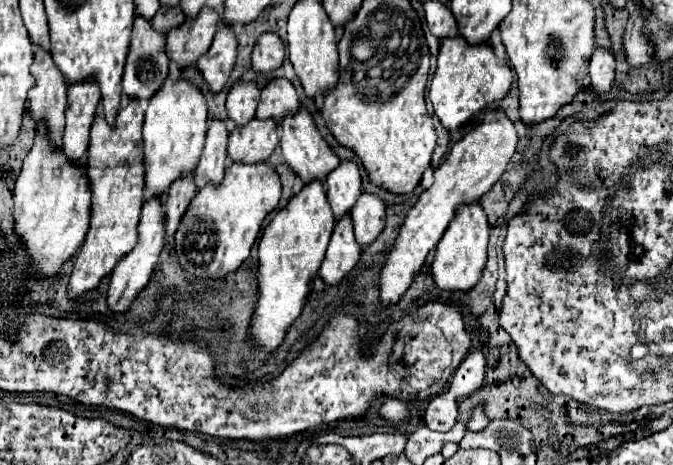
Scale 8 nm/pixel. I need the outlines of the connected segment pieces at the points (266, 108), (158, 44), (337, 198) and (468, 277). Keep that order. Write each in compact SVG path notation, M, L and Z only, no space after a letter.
M276 78L262 88L262 98L256 110L256 118L282 120L288 112L298 108L298 94L290 80Z
M136 14L134 26L132 26L132 38L130 38L130 50L126 56L124 76L122 76L122 88L126 96L136 96L142 100L152 98L152 94L162 86L164 78L168 76L168 54L166 54L166 36L164 32L158 32L152 28L152 24Z
M342 160L326 178L326 194L336 220L350 212L362 192L362 178L356 162Z
M478 202L462 204L456 208L456 214L450 222L450 228L444 232L442 240L436 246L436 254L432 260L434 282L442 290L470 290L482 276L486 264L486 248L488 248L490 224L486 220L486 212Z

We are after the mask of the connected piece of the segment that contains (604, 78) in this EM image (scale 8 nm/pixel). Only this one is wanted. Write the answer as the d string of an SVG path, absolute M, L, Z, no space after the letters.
M596 48L590 58L590 88L596 94L608 92L614 82L614 66L616 58L610 48Z

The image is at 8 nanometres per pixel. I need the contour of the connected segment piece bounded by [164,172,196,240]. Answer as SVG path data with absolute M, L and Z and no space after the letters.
M186 174L180 176L178 180L172 182L170 190L168 190L168 198L164 204L164 214L166 214L166 240L174 234L174 230L178 228L180 216L186 212L192 196L196 194L196 184L194 184L194 174Z

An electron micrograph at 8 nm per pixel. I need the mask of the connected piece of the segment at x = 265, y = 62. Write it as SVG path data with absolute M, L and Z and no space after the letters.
M264 32L252 52L252 68L260 72L272 72L276 70L286 54L286 46L274 32Z

